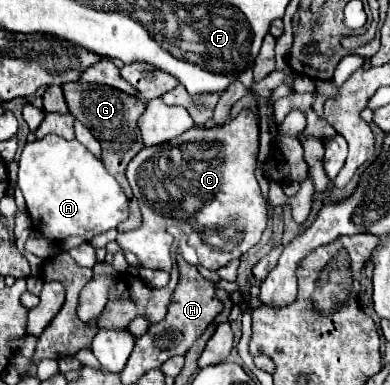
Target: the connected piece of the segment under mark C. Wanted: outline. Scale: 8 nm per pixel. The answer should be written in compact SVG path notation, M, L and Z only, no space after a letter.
M240 111L234 119L226 121L220 127L212 129L192 127L172 141L154 147L144 147L126 167L128 183L142 211L142 225L134 231L118 233L116 237L118 245L126 251L132 251L142 267L170 271L172 269L170 247L174 243L172 227L178 227L188 237L188 245L196 249L200 265L206 269L216 271L226 263L230 263L232 259L242 257L250 247L254 247L260 241L268 221L266 201L254 175L258 157L258 139L260 139L258 119L254 117L252 111Z

